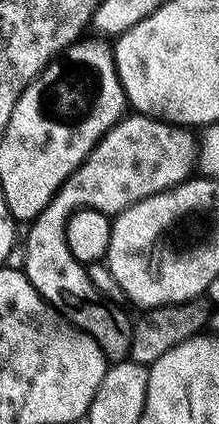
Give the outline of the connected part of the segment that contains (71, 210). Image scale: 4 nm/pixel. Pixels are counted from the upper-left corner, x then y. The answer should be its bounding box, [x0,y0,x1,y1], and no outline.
[21,112,201,363]

